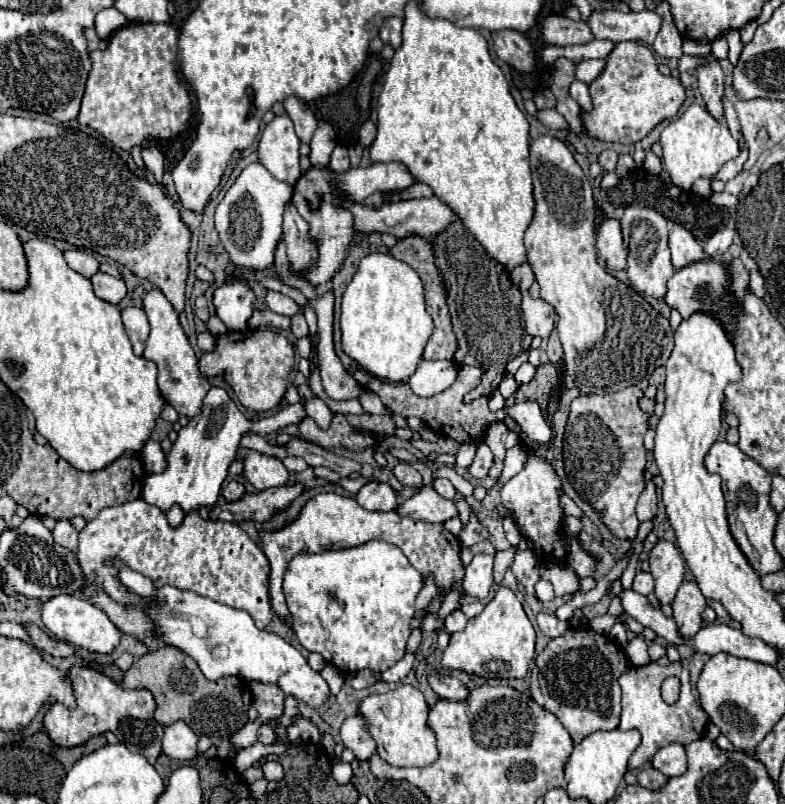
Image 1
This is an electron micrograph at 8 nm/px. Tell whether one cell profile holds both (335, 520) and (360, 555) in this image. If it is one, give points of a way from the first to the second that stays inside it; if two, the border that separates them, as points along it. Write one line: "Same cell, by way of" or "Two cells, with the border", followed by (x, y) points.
Two cells, with the border (311, 554), (320, 554), (329, 550), (355, 548), (355, 546), (361, 546), (361, 544), (366, 544), (371, 540), (382, 540), (399, 548)

